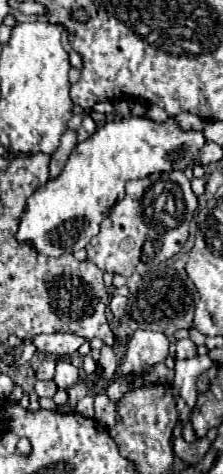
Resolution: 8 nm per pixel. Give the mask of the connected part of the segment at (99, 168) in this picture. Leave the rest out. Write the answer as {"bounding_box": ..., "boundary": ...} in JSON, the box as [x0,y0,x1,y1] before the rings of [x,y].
{"bounding_box":[17,116,205,256],"boundary":[[[123,116],[123,118],[107,122],[93,136],[89,136],[85,142],[75,146],[59,178],[49,180],[27,200],[27,210],[21,216],[17,240],[31,242],[45,256],[61,256],[65,252],[77,252],[85,248],[87,242],[93,236],[97,236],[99,224],[109,216],[109,212],[113,210],[113,204],[121,196],[125,196],[125,184],[129,180],[145,178],[155,172],[173,172],[173,170],[193,168],[195,156],[203,148],[203,144],[205,144],[203,132],[183,130],[175,118],[167,118],[161,124],[151,120],[149,116]]]}

